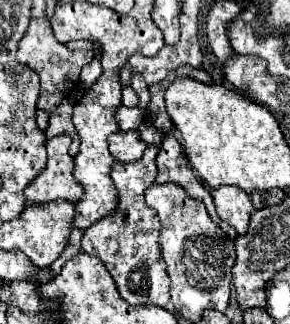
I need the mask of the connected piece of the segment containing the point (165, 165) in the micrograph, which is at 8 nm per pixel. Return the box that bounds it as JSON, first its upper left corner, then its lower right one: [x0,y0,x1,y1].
[155,135,237,239]

